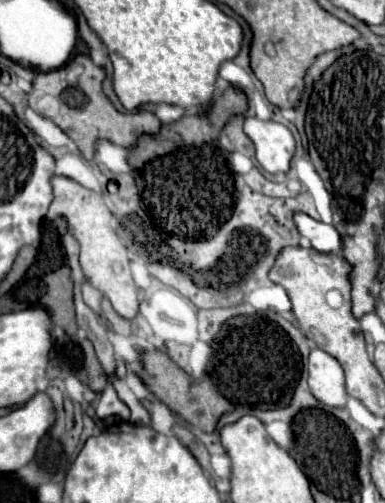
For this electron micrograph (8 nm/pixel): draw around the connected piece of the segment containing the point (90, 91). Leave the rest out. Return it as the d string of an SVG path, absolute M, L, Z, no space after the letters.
M75 56L67 66L51 72L37 72L33 80L33 90L27 94L29 106L53 120L79 148L79 152L91 160L95 154L95 142L105 138L113 144L123 148L131 148L141 134L157 134L159 132L159 118L153 112L137 110L133 114L121 114L109 102L109 98L101 90L101 82L105 78L103 68L95 66L89 56Z

